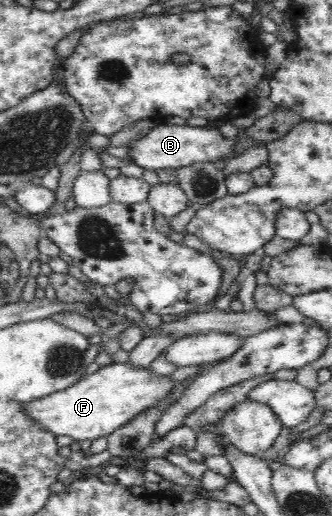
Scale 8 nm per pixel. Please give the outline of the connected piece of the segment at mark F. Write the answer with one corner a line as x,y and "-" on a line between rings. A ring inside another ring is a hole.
111,363
100,366
95,373
86,373
77,383
45,397
20,402
26,414
53,435
69,435
75,441
108,437
135,416
164,398
177,382
169,375
153,375
147,367
135,369
130,363

